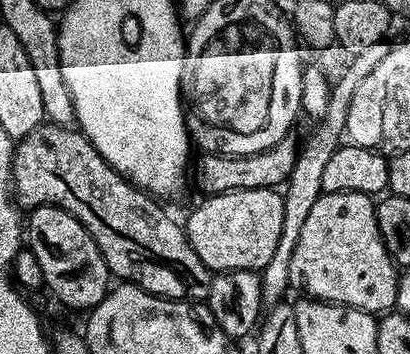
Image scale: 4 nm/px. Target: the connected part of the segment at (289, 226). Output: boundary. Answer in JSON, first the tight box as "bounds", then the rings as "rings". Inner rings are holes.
{"bounds":[260,42,389,305],"rings":[[[387,42],[375,43],[370,45],[369,48],[362,49],[353,54],[353,59],[350,65],[347,67],[346,71],[341,75],[340,79],[332,86],[330,102],[327,105],[327,111],[321,118],[315,127],[316,131],[312,132],[310,137],[307,139],[305,145],[303,143],[302,148],[297,152],[296,161],[294,169],[291,171],[291,176],[288,178],[283,190],[283,225],[282,234],[278,239],[278,246],[274,251],[274,256],[271,257],[270,261],[267,262],[264,269],[260,273],[260,284],[262,285],[262,297],[265,304],[275,305],[281,302],[287,295],[285,293],[289,292],[289,269],[290,269],[290,259],[294,253],[294,246],[298,243],[298,236],[302,231],[303,222],[306,221],[307,214],[310,213],[311,206],[316,202],[317,197],[322,194],[321,181],[322,172],[326,169],[326,164],[330,161],[330,157],[334,155],[337,149],[342,145],[345,133],[346,133],[346,117],[349,116],[350,102],[351,98],[354,97],[354,92],[358,89],[359,82],[363,80],[386,57],[389,53],[389,44]]]}

